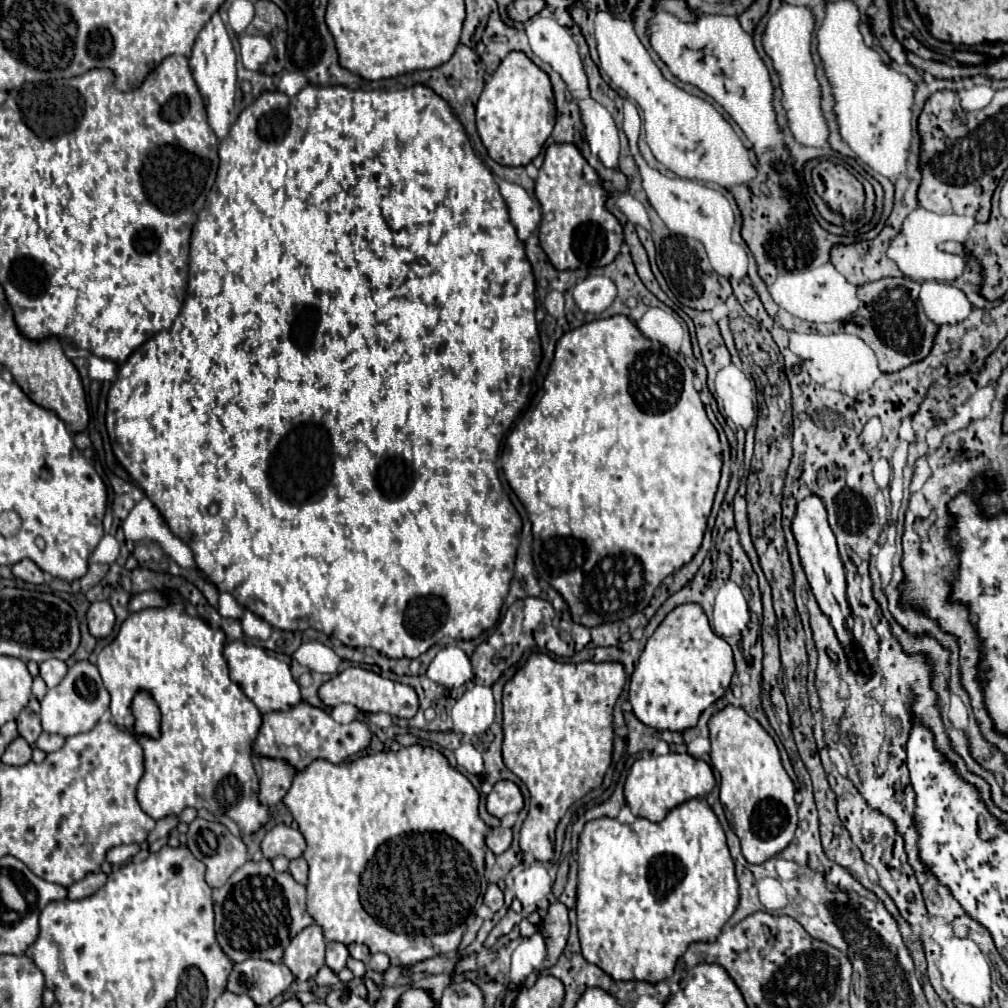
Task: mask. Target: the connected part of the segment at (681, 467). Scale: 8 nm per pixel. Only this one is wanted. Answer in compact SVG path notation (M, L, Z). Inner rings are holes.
M614 315L608 319L584 323L582 327L564 333L556 343L556 355L541 389L538 396L540 399L533 402L532 407L515 424L501 454L503 474L512 491L526 507L532 521L534 569L540 579L550 583L566 599L570 615L576 623L596 627L602 623L626 619L634 611L644 611L654 595L654 589L664 581L664 577L686 565L702 545L706 521L714 503L722 469L722 445L718 439L718 431L704 411L704 403L700 401L700 395L694 387L694 371L686 365L682 353L670 353L658 341L646 339L638 331L636 323L626 315Z

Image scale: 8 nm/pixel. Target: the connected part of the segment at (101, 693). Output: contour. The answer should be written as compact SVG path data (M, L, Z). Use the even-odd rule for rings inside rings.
M78 661L68 669L62 683L48 689L46 697L42 699L42 729L46 733L56 733L62 737L86 733L100 721L108 705L110 693L106 691L96 665L92 665L90 661Z

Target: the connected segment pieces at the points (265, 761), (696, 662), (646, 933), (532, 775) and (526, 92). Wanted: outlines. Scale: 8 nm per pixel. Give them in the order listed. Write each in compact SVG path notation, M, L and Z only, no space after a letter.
M258 757L258 761L260 761L260 767L262 767L260 801L264 805L276 805L284 799L286 791L290 789L296 769L284 759Z
M696 603L672 609L648 639L630 679L630 703L634 715L648 727L684 731L698 723L698 717L730 687L734 657L730 645L714 635L708 617Z
M690 799L678 807L674 807L668 817L662 823L652 823L648 819L636 819L632 825L622 825L616 819L596 819L586 823L582 835L580 835L580 845L578 845L578 935L580 935L580 945L584 951L584 959L588 963L598 965L604 973L608 973L616 981L630 981L632 977L638 981L662 981L666 977L672 977L674 963L684 955L690 943L694 941L704 941L712 943L720 931L722 925L732 917L734 909L738 905L738 881L734 875L734 861L730 857L728 845L726 845L726 835L724 829L714 815L714 811L704 803L704 799Z
M532 653L528 657L528 661L518 669L518 673L504 685L502 695L502 728L503 728L503 744L502 744L502 757L503 762L512 773L516 773L528 787L530 791L530 809L528 809L528 817L520 829L520 849L524 853L532 853L538 861L550 861L554 851L554 829L558 825L558 821L562 819L562 815L568 811L568 807L578 801L580 797L584 797L586 793L590 793L592 789L598 789L602 785L602 779L604 779L604 773L606 769L610 767L612 763L612 743L614 743L614 721L612 721L612 709L614 709L614 703L616 699L620 697L622 693L622 687L626 683L626 673L624 673L624 667L622 663L594 663L594 661L582 661L582 663L560 663L560 661L554 661L550 659L548 655L544 653Z
M512 51L502 59L492 79L486 83L476 103L476 125L488 155L508 167L528 165L540 151L552 133L556 117L554 91L550 77L536 63L532 63L522 51Z

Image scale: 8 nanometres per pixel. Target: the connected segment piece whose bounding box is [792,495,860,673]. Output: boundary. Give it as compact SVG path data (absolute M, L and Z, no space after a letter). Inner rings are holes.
M810 495L806 499L802 499L798 503L798 511L796 511L796 517L792 521L792 531L794 531L794 537L796 537L796 543L798 543L798 553L800 553L800 559L802 559L802 565L804 565L804 571L806 571L806 577L808 577L808 583L812 587L812 593L822 609L822 613L830 619L832 627L834 627L834 633L840 641L840 645L844 647L846 651L846 657L848 657L848 665L850 665L850 671L858 673L860 671L860 651L856 647L856 637L854 637L854 613L848 605L848 597L846 597L846 575L844 575L844 563L838 555L838 547L836 547L836 537L828 525L828 519L826 519L826 509L824 509L824 503L820 501L820 497L816 495Z

